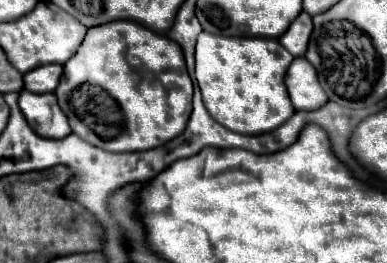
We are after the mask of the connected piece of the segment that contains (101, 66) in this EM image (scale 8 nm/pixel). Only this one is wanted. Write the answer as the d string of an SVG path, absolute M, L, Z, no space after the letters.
M114 20L88 28L78 52L64 64L64 74L54 94L70 120L72 132L108 152L136 152L162 146L166 140L182 134L192 112L192 80L186 72L182 48L168 36L150 32L132 20Z

